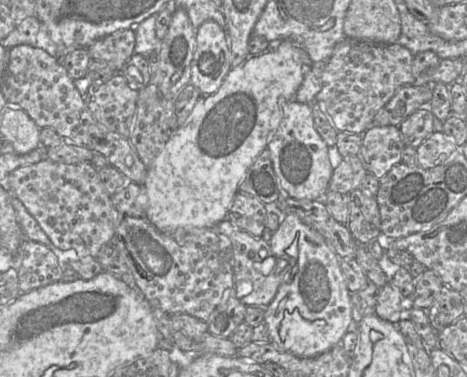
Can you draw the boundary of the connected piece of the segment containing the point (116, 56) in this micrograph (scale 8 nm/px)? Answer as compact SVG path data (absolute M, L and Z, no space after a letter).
M128 28L98 39L87 51L93 60L104 61L120 72L124 63L135 53L135 44L135 31Z

